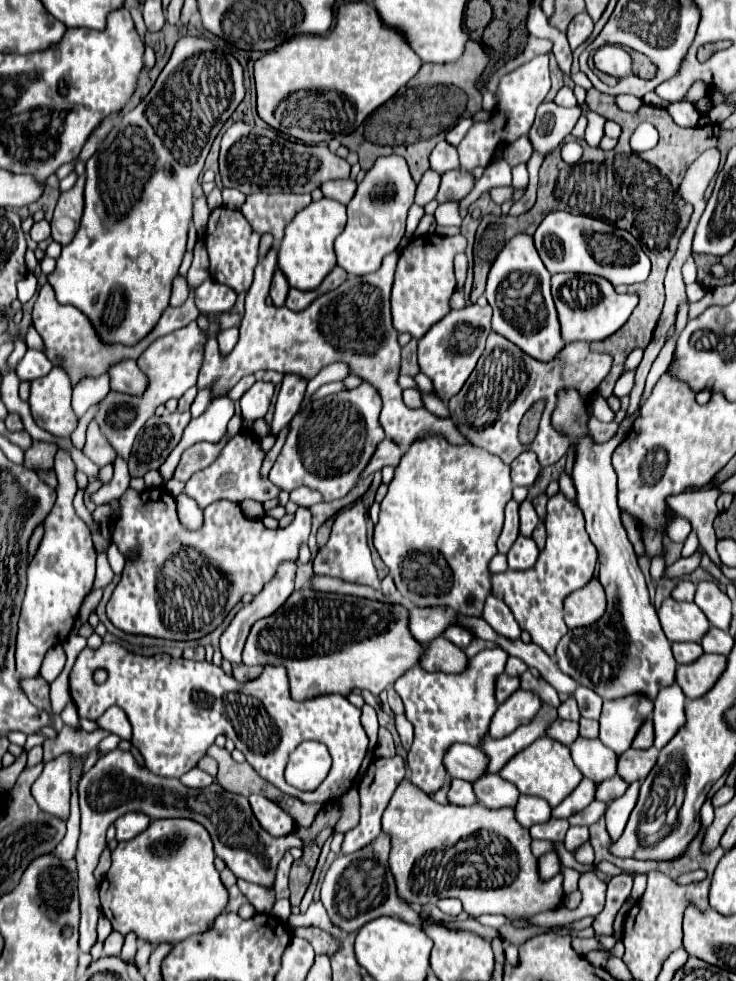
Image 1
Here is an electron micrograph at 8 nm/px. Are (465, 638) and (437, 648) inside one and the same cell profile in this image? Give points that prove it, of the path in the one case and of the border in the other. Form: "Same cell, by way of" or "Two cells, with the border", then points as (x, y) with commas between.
Two cells, with the border (441, 636), (445, 637), (448, 641), (450, 641), (450, 643), (456, 645), (456, 647), (459, 647), (460, 649), (464, 650)

